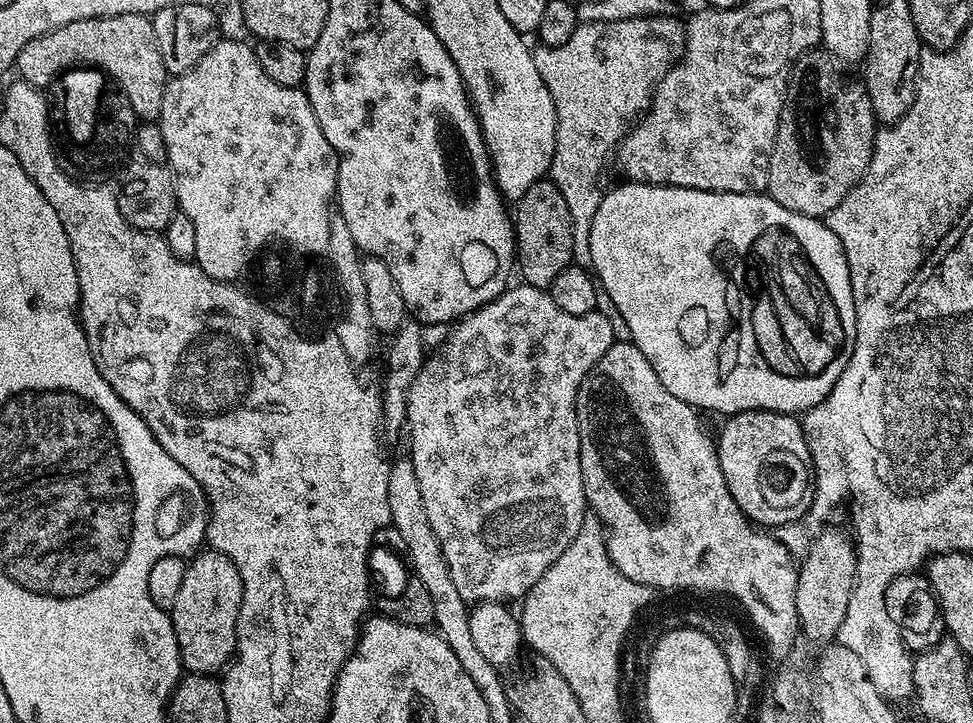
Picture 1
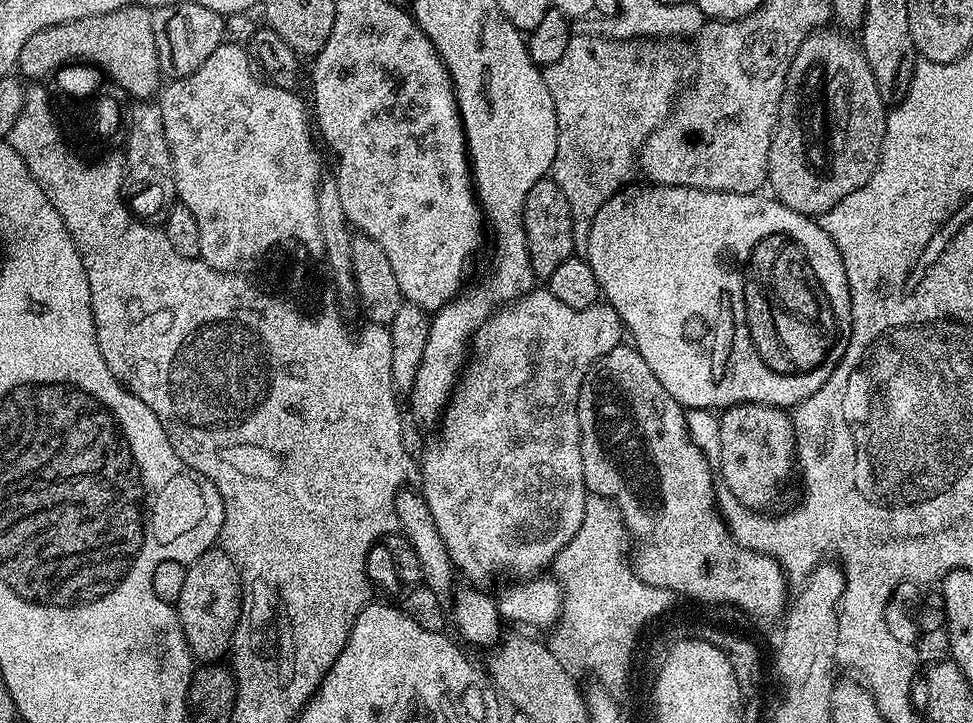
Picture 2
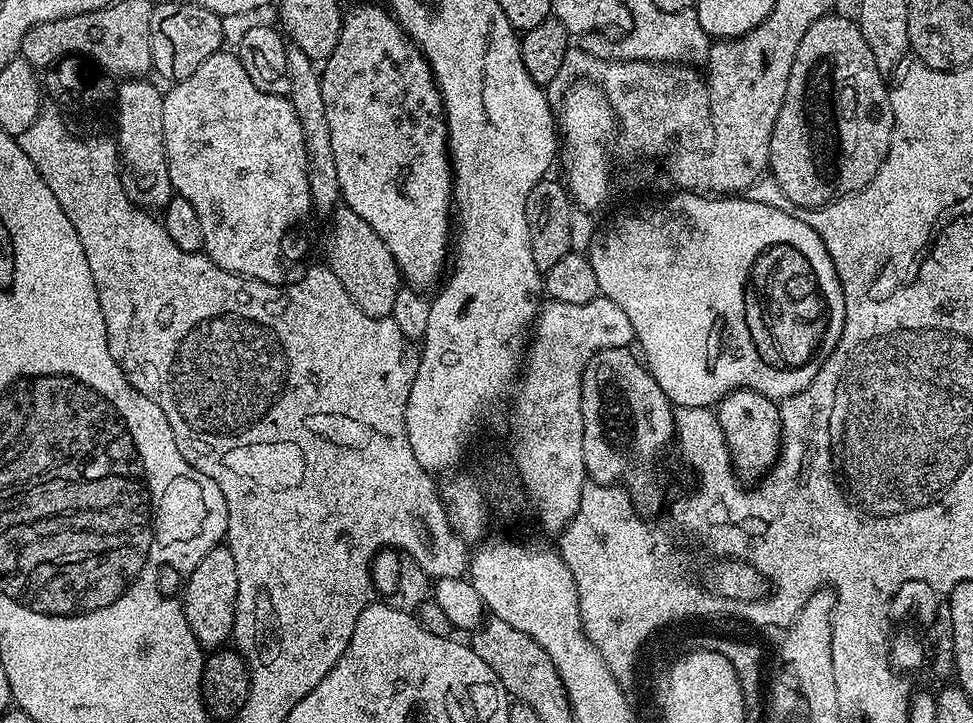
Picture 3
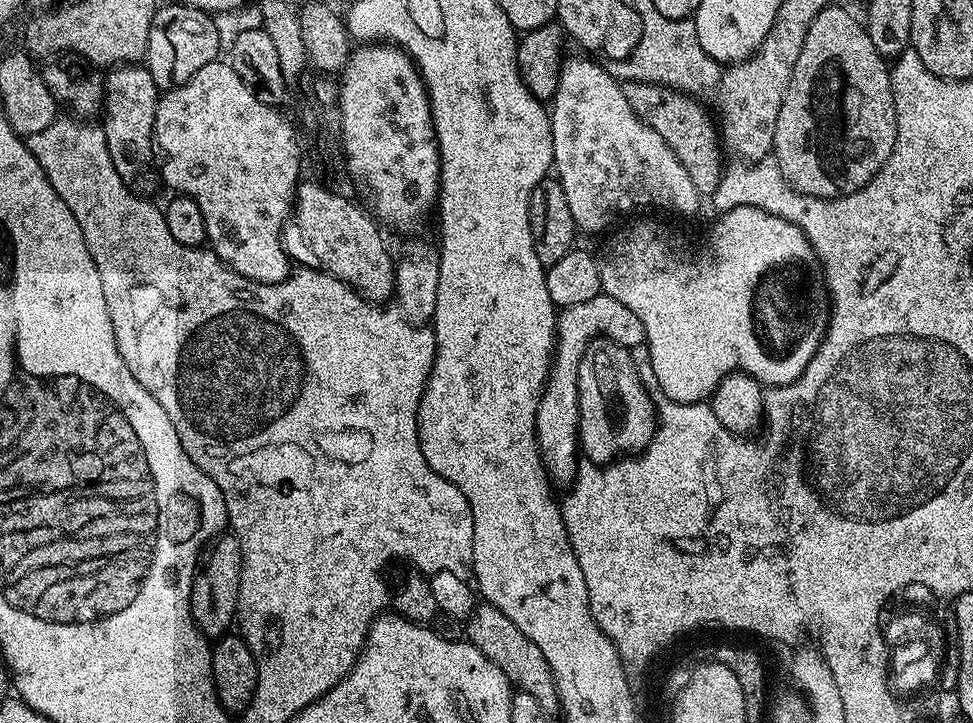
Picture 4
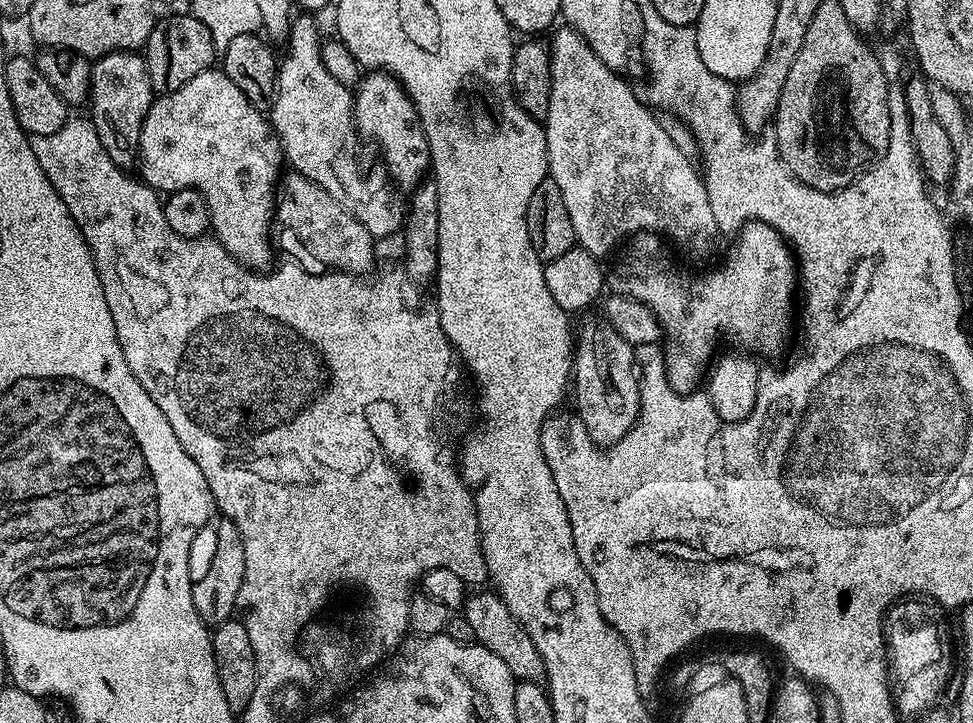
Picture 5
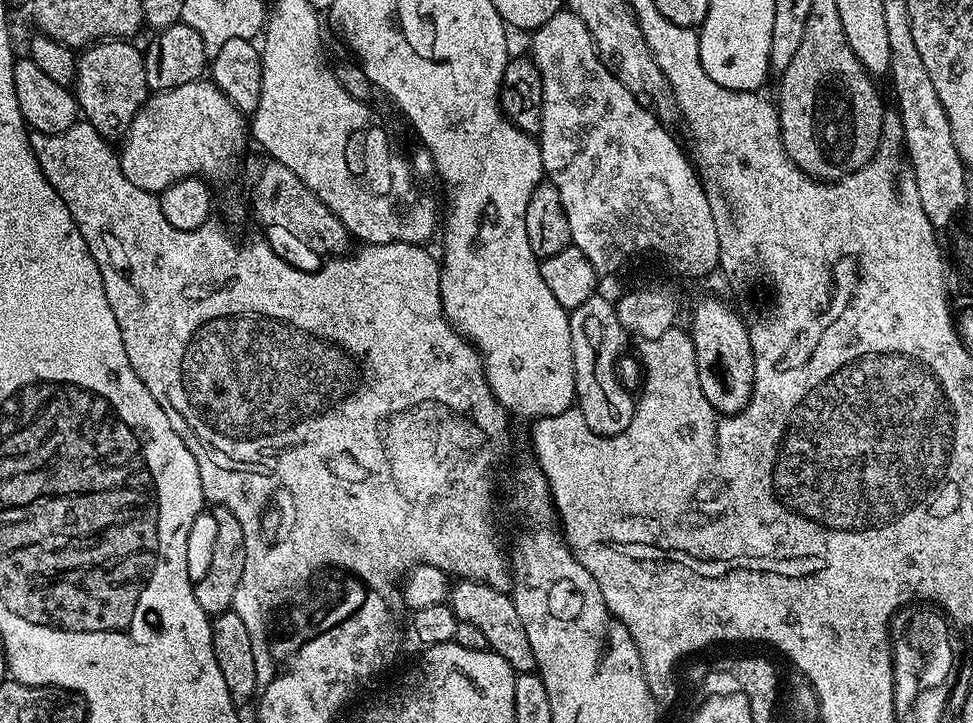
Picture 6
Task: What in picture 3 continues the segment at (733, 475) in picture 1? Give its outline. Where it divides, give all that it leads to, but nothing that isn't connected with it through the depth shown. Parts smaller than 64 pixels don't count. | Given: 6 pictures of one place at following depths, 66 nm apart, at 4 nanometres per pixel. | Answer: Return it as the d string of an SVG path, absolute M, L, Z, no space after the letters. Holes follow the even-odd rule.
M739 388L723 396L714 411L720 423L722 443L728 447L736 475L744 482L756 482L767 476L780 457L780 409L777 401L749 388Z

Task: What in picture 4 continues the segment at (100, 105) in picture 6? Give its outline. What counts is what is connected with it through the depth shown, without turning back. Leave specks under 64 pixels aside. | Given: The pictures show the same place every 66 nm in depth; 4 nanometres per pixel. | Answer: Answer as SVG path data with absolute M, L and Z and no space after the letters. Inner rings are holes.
M139 63L122 64L111 69L112 73L104 76L104 99L102 109L102 127L106 134L108 153L112 155L114 170L118 170L118 178L136 196L145 198L155 197L155 192L162 188L162 181L154 163L152 165L152 152L154 156L154 118L160 105L161 89L156 87L154 78L148 73L147 67Z

